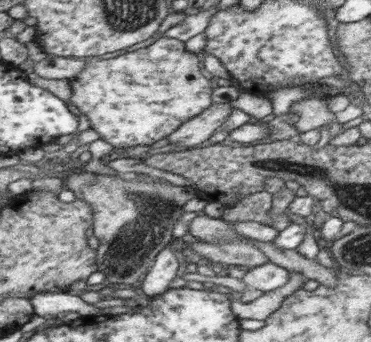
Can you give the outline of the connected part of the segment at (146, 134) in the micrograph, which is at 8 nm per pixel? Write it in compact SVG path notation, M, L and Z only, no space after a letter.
M160 36L144 48L84 60L83 69L68 80L72 88L69 100L89 119L99 138L114 148L153 144L211 104L211 86L199 72L197 54L191 54L177 39Z

